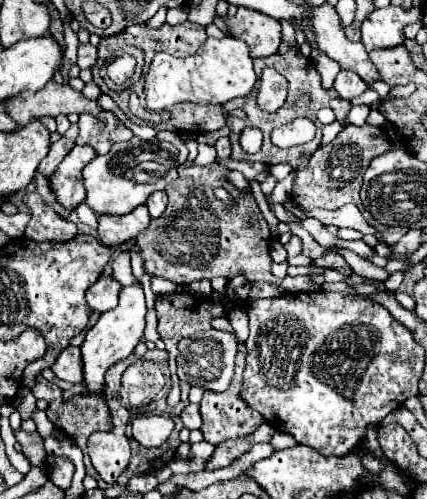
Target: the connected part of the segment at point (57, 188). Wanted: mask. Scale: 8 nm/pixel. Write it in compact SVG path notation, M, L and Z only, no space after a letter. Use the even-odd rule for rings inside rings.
M76 145L58 165L54 177L48 177L50 189L56 197L56 201L66 209L74 211L84 199L86 191L82 185L82 169L96 157L94 149Z

